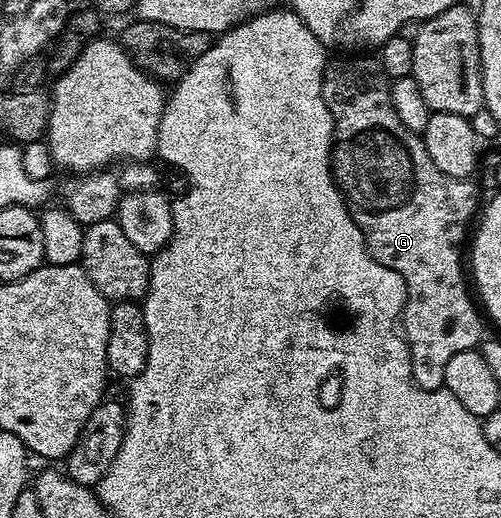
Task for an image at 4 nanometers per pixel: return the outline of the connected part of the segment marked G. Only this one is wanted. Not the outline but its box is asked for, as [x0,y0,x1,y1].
[321,56,483,390]

